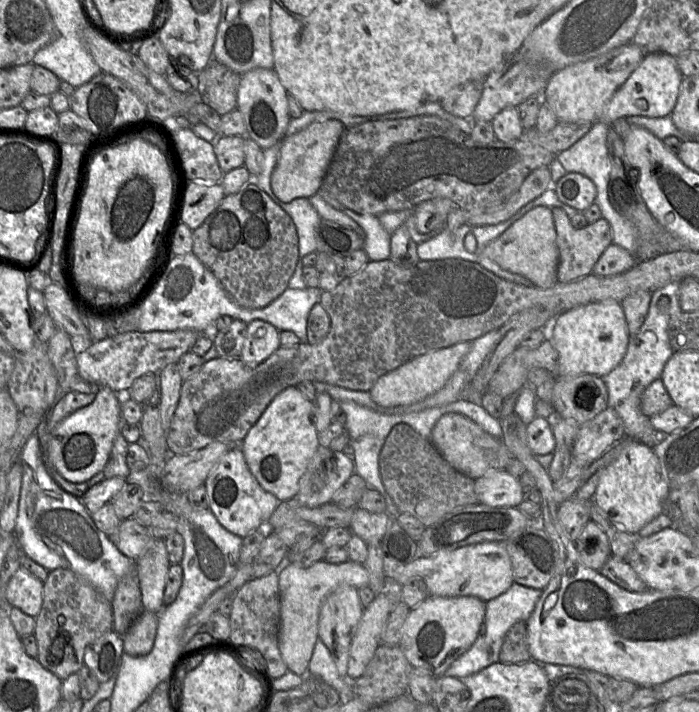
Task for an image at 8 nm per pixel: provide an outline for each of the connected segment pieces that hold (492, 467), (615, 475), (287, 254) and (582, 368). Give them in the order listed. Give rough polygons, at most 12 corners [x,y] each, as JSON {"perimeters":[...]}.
{"perimeters":[[[460,413],[444,414],[431,441],[458,472],[477,479],[512,454]],[[631,439],[593,500],[636,534],[666,513],[670,483]],[[254,182],[192,253],[239,306],[269,305],[298,261],[291,217]],[[621,302],[559,314],[556,377],[603,378],[630,335]]]}

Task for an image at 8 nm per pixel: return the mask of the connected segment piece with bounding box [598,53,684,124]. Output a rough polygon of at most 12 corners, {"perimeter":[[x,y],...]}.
{"perimeter":[[647,53],[598,121],[670,116],[683,77],[676,57]]}

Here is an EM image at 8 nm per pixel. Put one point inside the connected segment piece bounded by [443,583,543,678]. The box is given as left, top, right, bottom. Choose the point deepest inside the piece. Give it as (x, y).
(516, 604)

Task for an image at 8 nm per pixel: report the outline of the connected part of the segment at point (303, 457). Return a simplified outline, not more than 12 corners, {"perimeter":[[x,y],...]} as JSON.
{"perimeter":[[290,386],[239,444],[252,475],[292,500],[319,448],[313,402]]}

